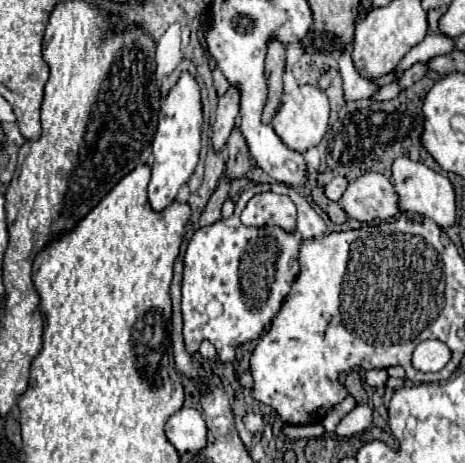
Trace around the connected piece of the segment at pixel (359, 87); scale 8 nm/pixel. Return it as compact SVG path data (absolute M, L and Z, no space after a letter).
M343 49L337 61L339 61L339 71L343 75L343 89L345 89L345 99L347 101L369 99L379 91L377 83L373 83L369 79L363 79L357 73L357 69L355 69L355 65L351 61L351 51L349 49Z

